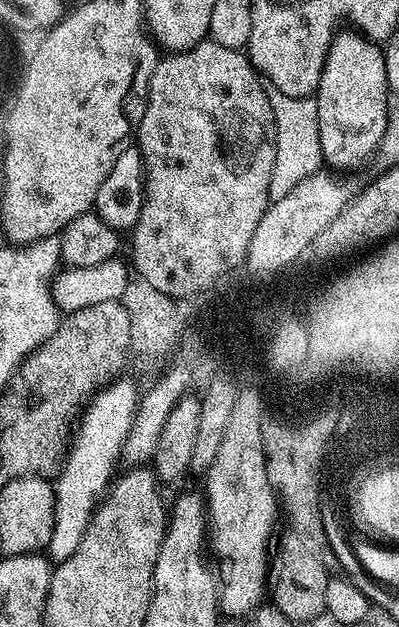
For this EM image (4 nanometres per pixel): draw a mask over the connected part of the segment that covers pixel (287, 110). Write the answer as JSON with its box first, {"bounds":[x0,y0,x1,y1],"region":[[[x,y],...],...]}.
{"bounds":[268,88,324,201],"region":[[[268,88],[270,106],[274,114],[276,127],[276,157],[274,170],[270,174],[269,201],[286,198],[302,178],[310,178],[310,174],[321,171],[324,164],[322,142],[318,138],[318,106],[312,96],[290,98],[290,94],[282,94],[282,90]]]}

